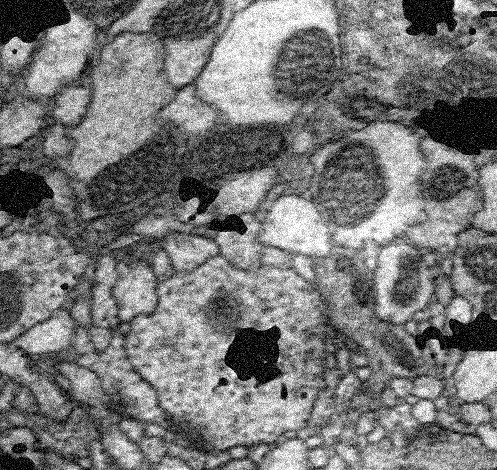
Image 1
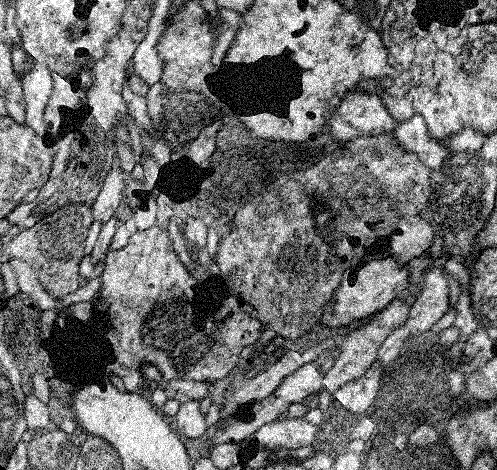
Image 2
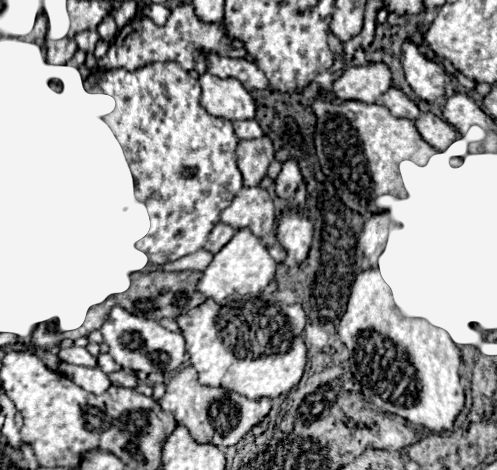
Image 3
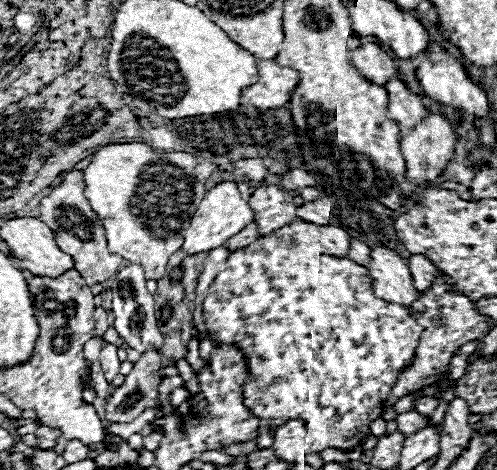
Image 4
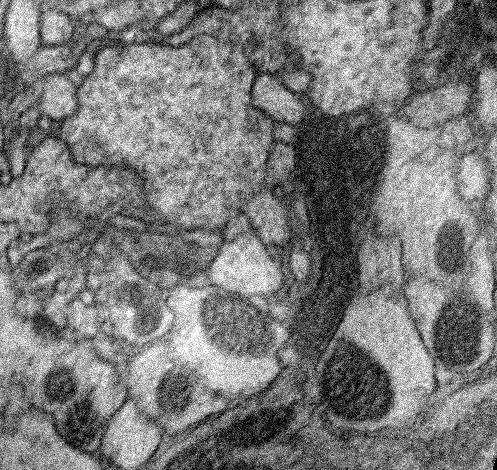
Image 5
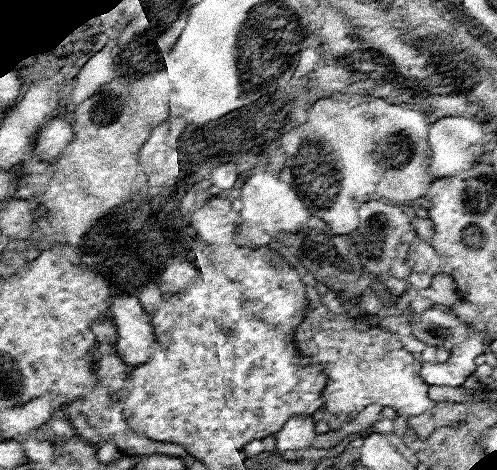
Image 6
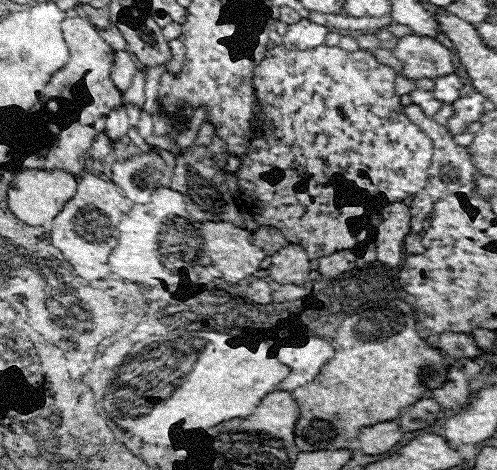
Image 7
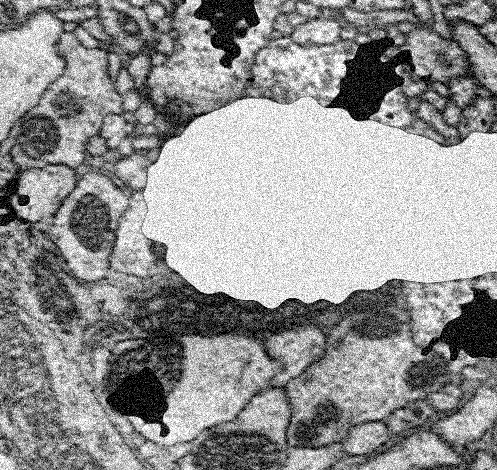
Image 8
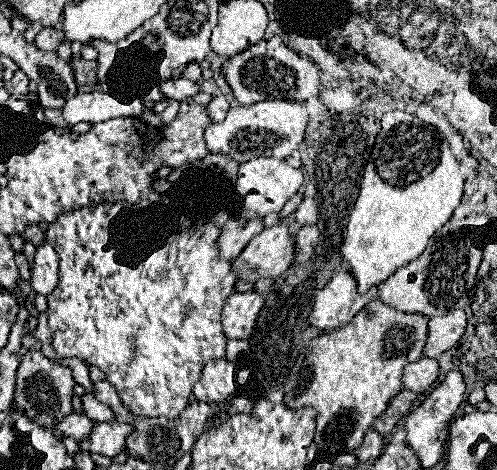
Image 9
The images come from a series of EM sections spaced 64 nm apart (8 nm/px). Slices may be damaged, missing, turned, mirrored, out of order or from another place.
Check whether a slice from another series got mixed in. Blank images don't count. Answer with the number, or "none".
2

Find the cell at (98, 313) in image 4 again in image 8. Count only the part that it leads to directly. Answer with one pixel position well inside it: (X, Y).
(97, 147)

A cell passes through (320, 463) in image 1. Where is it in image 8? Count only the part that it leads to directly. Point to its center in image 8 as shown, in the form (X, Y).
(306, 10)

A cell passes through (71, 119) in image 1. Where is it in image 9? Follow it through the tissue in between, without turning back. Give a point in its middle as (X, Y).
(420, 374)

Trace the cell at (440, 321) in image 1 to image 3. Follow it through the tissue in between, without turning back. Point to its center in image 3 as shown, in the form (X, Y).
(106, 363)

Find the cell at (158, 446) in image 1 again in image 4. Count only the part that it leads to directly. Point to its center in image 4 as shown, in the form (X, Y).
(408, 422)

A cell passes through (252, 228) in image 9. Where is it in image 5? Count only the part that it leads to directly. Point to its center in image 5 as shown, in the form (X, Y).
(236, 226)

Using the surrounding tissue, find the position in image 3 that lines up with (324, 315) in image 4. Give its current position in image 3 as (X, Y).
(180, 155)

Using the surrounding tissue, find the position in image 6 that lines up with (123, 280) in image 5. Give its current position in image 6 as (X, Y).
(377, 269)

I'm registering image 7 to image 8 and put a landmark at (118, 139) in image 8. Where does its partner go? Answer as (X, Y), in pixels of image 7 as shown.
(119, 149)

